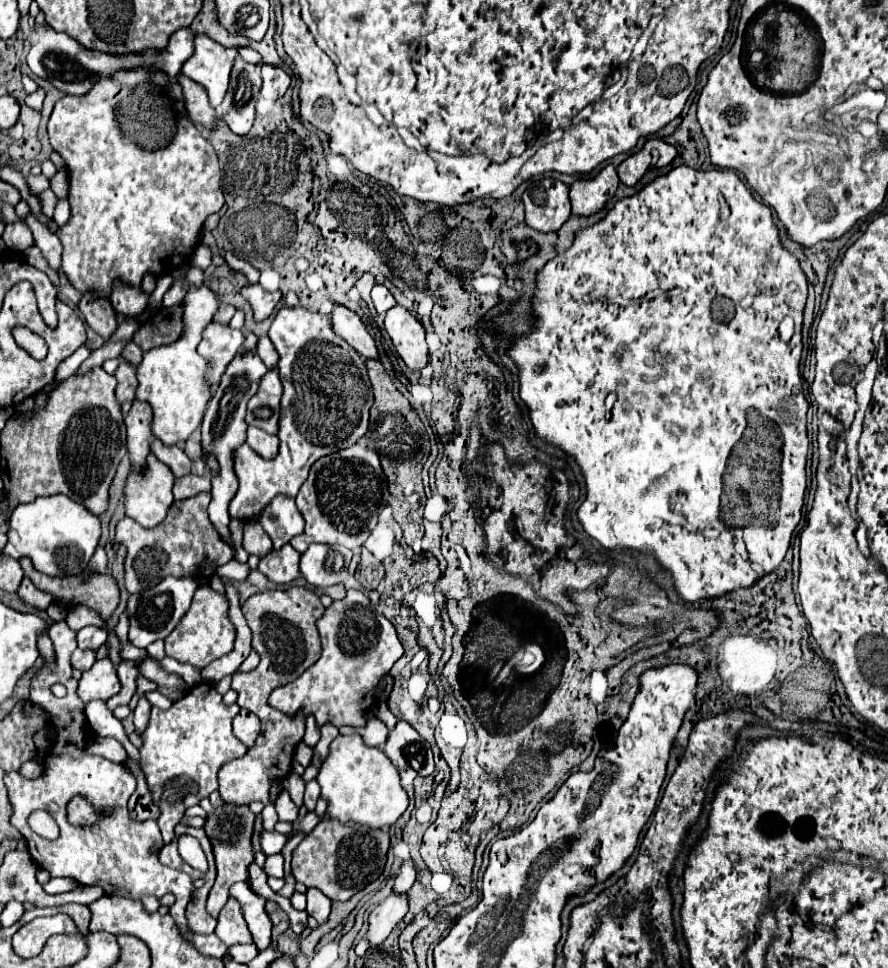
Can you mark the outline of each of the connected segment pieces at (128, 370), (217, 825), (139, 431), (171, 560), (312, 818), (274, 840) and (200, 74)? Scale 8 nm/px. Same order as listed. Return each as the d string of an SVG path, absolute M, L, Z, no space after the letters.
M120 360L120 366L118 366L118 370L116 370L114 376L118 380L118 386L116 386L116 398L118 398L118 402L134 400L134 392L138 388L136 368L130 362Z
M224 802L220 808L214 808L214 812L210 812L206 816L204 832L210 838L214 860L216 860L216 882L208 894L206 910L214 918L218 916L222 906L226 904L226 900L230 896L228 894L230 886L238 880L248 878L248 866L254 862L254 852L252 852L254 820L256 820L256 814L248 806L236 806L236 804L228 804L228 802Z
M134 400L130 412L124 418L126 432L128 432L128 454L134 470L146 468L146 456L150 454L150 440L152 440L152 408L146 402Z
M198 494L174 502L168 510L166 520L152 530L140 528L130 518L122 518L116 524L116 540L120 540L128 548L124 560L124 586L130 594L158 584L166 576L194 576L198 574L198 568L206 558L214 560L218 566L232 560L228 544L222 544L222 538L218 536L218 532L214 532L214 526L208 520L208 504L210 494Z
M308 812L302 820L298 820L296 824L294 824L294 830L304 830L304 832L310 832L318 822L326 818L326 814L322 817L318 816L318 814L314 814L314 812Z
M264 832L264 834L262 834L262 848L264 848L264 854L266 854L266 856L278 854L288 840L289 839L284 838L282 834L278 834L278 832Z
M198 34L194 56L184 62L182 74L202 84L208 92L210 104L216 108L224 100L224 94L228 90L230 70L236 56L236 48L226 48L206 34Z

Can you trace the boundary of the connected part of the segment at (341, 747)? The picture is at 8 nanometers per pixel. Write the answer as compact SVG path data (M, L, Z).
M358 734L338 736L332 742L330 756L322 764L316 780L322 788L322 798L328 800L328 818L382 828L394 824L408 808L408 796L400 786L394 764L378 748L366 746Z

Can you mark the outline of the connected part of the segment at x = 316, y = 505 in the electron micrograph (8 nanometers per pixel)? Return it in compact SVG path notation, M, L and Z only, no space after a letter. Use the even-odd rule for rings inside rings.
M354 444L334 454L322 456L310 468L310 476L296 496L296 506L306 520L306 530L300 536L294 536L290 544L298 552L304 552L314 542L344 544L350 550L358 550L362 548L368 534L376 528L378 506L384 508L388 498L388 480L376 450Z

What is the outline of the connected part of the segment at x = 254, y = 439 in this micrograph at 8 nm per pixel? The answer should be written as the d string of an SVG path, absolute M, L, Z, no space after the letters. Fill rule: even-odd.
M248 426L248 440L246 444L250 444L250 448L254 452L258 452L262 458L274 458L278 454L278 438L266 434L264 430L256 428L256 426Z

